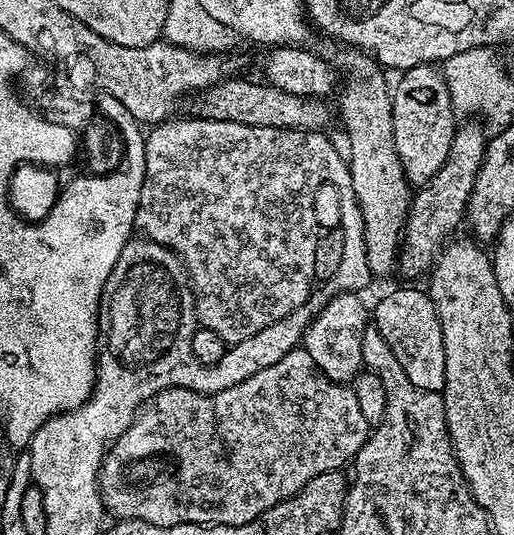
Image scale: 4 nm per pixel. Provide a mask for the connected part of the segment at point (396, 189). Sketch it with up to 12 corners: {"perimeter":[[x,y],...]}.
{"perimeter":[[341,49],[347,183],[367,265],[389,275],[411,184],[393,140],[393,92],[372,55]]}

